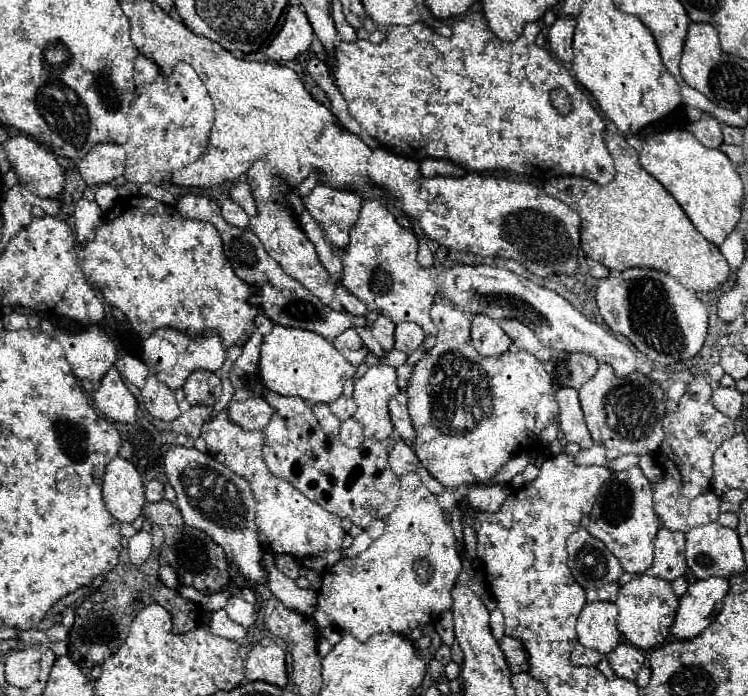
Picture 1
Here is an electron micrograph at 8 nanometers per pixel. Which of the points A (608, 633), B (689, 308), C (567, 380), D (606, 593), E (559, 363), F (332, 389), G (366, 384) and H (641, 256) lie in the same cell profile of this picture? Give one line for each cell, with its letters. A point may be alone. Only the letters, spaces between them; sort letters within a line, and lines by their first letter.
A
B
C E
D
F
G
H

